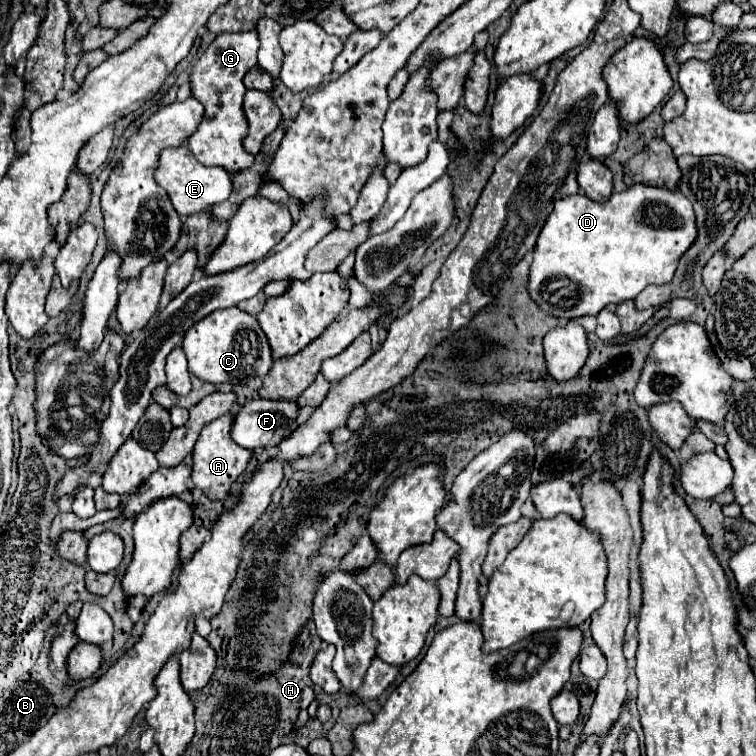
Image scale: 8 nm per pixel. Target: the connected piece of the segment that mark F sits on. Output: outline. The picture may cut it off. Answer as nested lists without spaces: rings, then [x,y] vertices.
[[[253,398],[251,402],[243,404],[237,412],[237,418],[233,422],[233,430],[231,430],[231,438],[247,448],[247,450],[255,450],[257,446],[265,448],[271,444],[279,444],[281,440],[289,438],[295,430],[297,430],[297,412],[299,406],[293,400],[265,400],[265,398]]]

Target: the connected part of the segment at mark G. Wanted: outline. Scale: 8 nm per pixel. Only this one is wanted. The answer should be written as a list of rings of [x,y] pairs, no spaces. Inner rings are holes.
[[[255,30],[219,34],[191,72],[191,90],[193,96],[205,106],[205,114],[203,122],[187,144],[203,166],[221,166],[229,174],[237,174],[253,164],[253,156],[241,146],[241,140],[247,136],[247,120],[243,118],[245,86],[241,80],[257,64],[257,48],[259,40]]]

